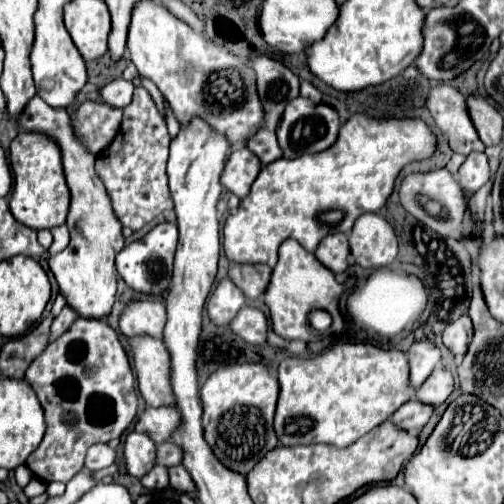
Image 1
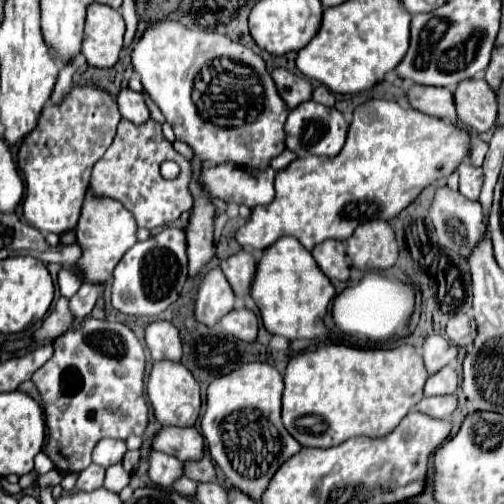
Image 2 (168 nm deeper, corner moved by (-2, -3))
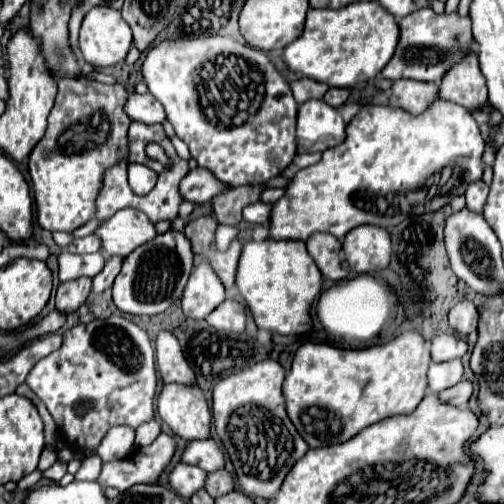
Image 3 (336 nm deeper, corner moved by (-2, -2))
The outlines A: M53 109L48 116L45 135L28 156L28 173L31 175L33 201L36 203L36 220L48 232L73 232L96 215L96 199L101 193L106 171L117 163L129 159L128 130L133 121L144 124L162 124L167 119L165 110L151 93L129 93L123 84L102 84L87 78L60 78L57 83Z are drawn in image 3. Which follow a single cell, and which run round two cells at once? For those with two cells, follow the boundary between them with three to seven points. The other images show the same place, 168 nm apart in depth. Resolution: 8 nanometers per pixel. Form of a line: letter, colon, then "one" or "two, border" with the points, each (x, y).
A: two, border (130, 93), (123, 108), (134, 120)

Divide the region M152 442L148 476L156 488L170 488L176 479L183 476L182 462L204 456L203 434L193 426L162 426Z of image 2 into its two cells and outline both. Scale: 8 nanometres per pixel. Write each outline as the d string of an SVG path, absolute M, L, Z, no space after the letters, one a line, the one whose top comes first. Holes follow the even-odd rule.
M162 426L152 440L155 451L174 455L179 461L192 461L204 456L204 438L198 429L180 426Z
M151 449L148 463L148 476L156 488L170 488L176 479L183 476L182 461L174 455Z

